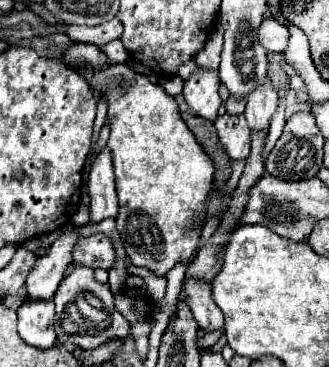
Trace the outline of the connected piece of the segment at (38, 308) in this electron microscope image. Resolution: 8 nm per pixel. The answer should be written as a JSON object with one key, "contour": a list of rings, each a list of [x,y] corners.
{"contour":[[[49,300],[23,302],[17,310],[19,336],[35,348],[41,350],[51,348],[57,342],[53,328],[53,314],[55,314],[55,306]]]}

